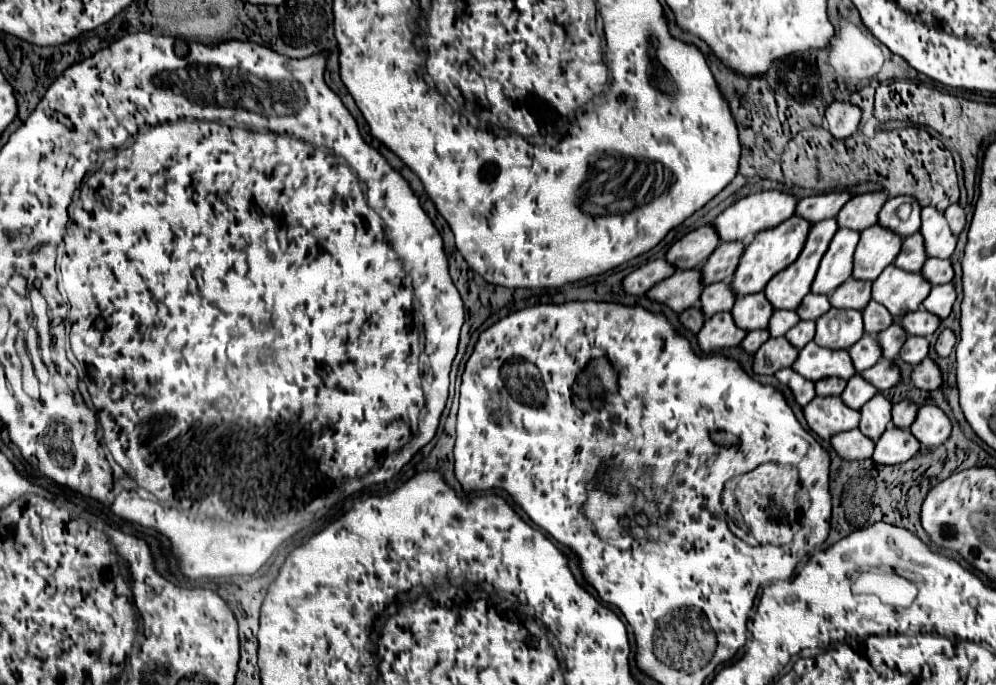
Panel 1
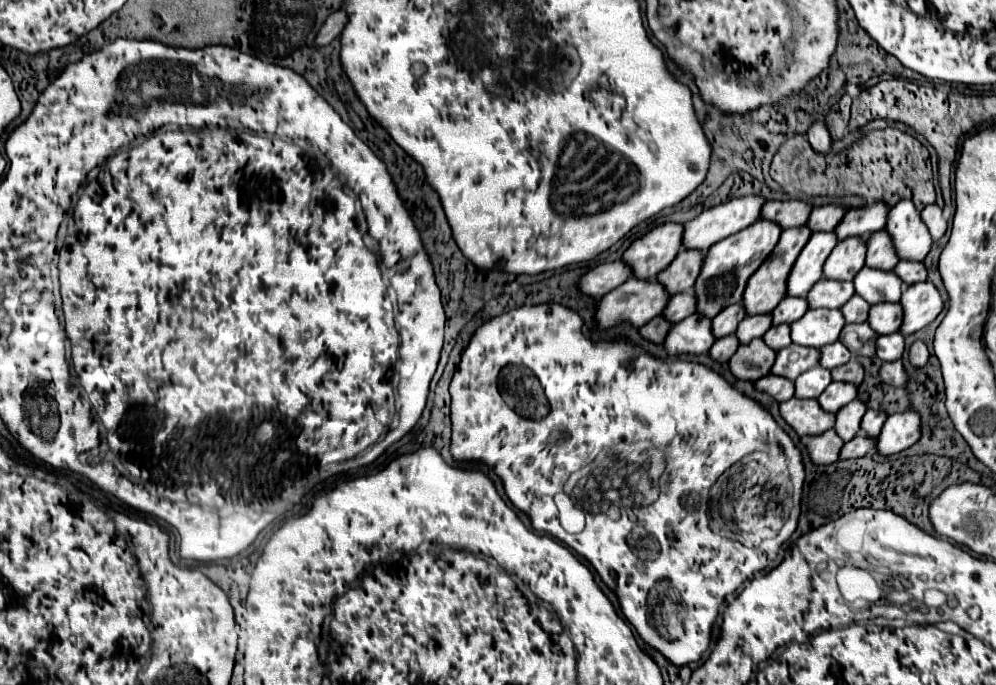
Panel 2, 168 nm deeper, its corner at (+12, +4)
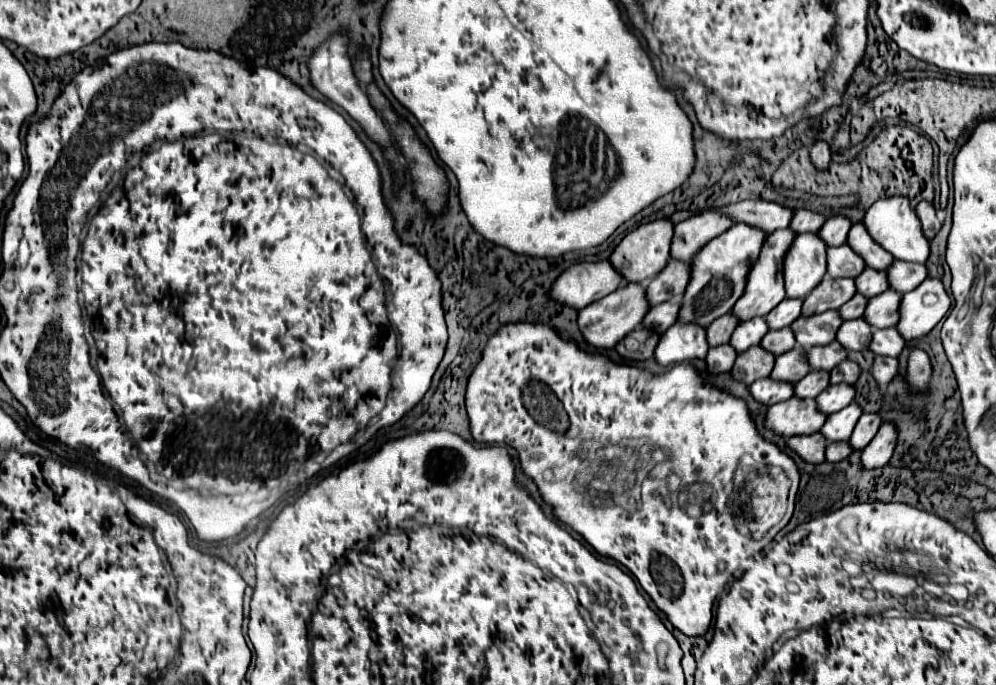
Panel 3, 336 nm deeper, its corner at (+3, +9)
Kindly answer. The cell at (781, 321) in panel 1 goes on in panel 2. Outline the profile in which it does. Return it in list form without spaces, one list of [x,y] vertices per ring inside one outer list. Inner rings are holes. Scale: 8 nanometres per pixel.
[[[761,314],[761,316],[747,316],[737,330],[737,338],[741,344],[751,342],[753,338],[759,338],[767,332],[767,328],[773,326],[773,318],[771,314]]]

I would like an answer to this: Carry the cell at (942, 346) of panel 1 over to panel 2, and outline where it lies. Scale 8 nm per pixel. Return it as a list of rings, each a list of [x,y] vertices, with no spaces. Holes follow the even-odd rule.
[[[915,340],[915,342],[911,344],[909,356],[911,356],[911,364],[913,364],[913,366],[925,366],[927,360],[929,360],[927,344],[925,344],[923,340]]]

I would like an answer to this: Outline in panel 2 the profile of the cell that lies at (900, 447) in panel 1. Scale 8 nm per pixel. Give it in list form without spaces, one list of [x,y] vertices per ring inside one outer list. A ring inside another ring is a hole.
[[[859,432],[851,442],[847,442],[843,446],[841,458],[843,460],[845,458],[863,458],[869,454],[869,450],[875,450],[875,446],[877,446],[877,438],[871,438],[865,432]]]

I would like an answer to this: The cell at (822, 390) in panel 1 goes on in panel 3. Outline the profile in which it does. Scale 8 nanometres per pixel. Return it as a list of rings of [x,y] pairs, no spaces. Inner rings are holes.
[[[810,371],[806,377],[802,377],[798,383],[794,383],[794,397],[800,397],[800,399],[812,397],[814,399],[828,385],[830,385],[828,371]]]

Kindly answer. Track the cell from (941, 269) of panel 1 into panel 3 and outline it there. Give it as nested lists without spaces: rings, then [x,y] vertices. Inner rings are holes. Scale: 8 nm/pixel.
[[[892,261],[892,265],[886,271],[886,277],[888,277],[890,289],[904,295],[904,293],[916,289],[926,279],[926,267],[912,265],[906,261]]]

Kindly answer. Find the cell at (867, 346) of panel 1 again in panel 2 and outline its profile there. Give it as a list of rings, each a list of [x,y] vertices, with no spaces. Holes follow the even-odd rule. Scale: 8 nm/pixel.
[[[839,340],[829,346],[823,346],[819,352],[821,352],[821,366],[827,370],[833,370],[851,360],[851,352]]]

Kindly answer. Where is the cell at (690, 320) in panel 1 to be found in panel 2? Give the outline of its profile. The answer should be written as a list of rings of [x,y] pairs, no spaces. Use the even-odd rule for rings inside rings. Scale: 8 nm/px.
[[[657,316],[657,318],[653,318],[649,324],[645,324],[641,328],[641,336],[647,338],[647,340],[651,340],[651,342],[655,342],[655,344],[659,344],[659,342],[665,340],[665,336],[667,336],[667,332],[669,332],[671,326],[673,324],[665,316]]]

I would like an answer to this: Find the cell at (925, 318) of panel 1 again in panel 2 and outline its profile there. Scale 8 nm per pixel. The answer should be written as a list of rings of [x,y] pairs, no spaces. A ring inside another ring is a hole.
[[[891,302],[871,306],[867,322],[879,334],[893,334],[903,324],[903,306],[901,304],[891,304]]]

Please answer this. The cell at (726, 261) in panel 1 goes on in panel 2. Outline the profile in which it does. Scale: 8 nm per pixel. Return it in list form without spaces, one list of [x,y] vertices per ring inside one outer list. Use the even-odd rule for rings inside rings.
[[[681,250],[675,262],[671,262],[671,266],[667,266],[667,270],[663,270],[663,274],[657,276],[657,280],[663,282],[671,296],[679,292],[689,292],[697,282],[703,260],[705,252],[701,250]]]

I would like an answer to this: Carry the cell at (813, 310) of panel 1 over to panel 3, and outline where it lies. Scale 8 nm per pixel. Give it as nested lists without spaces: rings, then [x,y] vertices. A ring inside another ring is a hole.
[[[786,299],[780,301],[780,305],[776,305],[776,309],[772,309],[772,313],[768,313],[768,317],[764,319],[770,329],[784,329],[790,327],[800,317],[800,309],[802,299]]]

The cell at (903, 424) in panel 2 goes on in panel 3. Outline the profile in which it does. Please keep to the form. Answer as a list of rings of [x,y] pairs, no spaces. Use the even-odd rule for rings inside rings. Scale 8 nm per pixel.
[[[882,423],[876,437],[860,453],[862,469],[884,467],[888,463],[888,459],[892,457],[894,445],[896,445],[896,429],[894,429],[894,425],[892,423]]]

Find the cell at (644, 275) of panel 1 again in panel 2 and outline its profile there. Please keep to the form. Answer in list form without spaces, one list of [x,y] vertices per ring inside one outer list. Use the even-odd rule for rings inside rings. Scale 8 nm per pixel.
[[[623,260],[617,262],[609,262],[609,264],[601,264],[597,268],[593,268],[591,272],[587,272],[579,286],[585,294],[593,296],[593,298],[601,298],[607,292],[611,292],[613,288],[617,288],[619,284],[627,282],[633,276],[633,270],[629,264],[625,264]]]

